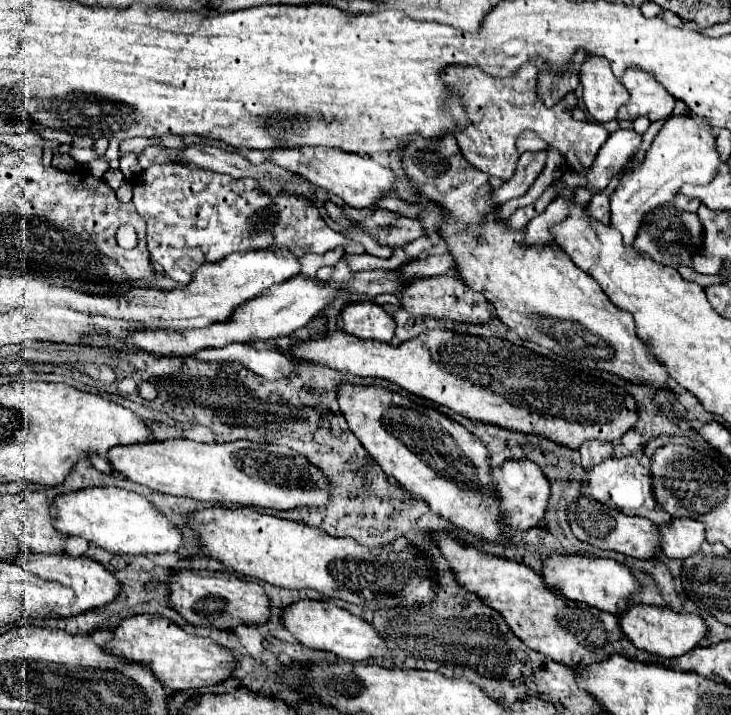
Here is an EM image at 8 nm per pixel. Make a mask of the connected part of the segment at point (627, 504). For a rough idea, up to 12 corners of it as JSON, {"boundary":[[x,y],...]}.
{"boundary":[[635,456],[605,458],[579,478],[585,496],[659,526],[649,470]]}

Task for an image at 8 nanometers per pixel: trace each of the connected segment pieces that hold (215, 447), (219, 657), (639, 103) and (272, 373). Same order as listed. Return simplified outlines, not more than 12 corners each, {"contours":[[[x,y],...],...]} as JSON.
{"contours":[[[251,440],[115,446],[115,474],[203,502],[327,504],[303,454]],[[163,616],[123,618],[103,650],[173,692],[215,686],[235,658]],[[645,70],[621,76],[629,102],[619,120],[647,116],[651,122],[673,112],[675,98]],[[247,344],[201,350],[197,360],[237,360],[247,370],[279,380],[293,370],[277,350]]]}

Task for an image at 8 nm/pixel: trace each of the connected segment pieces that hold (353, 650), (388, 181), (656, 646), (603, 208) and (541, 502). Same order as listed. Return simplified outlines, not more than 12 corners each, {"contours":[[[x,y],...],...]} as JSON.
{"contours":[[[297,600],[281,616],[303,646],[349,662],[383,656],[365,620],[327,600]],[[273,148],[269,160],[369,208],[395,182],[361,154]],[[619,602],[633,646],[679,658],[707,634],[697,614]],[[621,174],[591,198],[587,212],[597,222],[611,220],[609,198],[619,186]],[[531,460],[491,470],[501,522],[529,530],[545,516],[549,480]]]}

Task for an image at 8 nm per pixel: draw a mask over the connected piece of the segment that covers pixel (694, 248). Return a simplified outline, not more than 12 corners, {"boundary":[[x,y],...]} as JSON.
{"boundary":[[697,212],[645,214],[633,248],[663,266],[691,266],[703,248]]}

